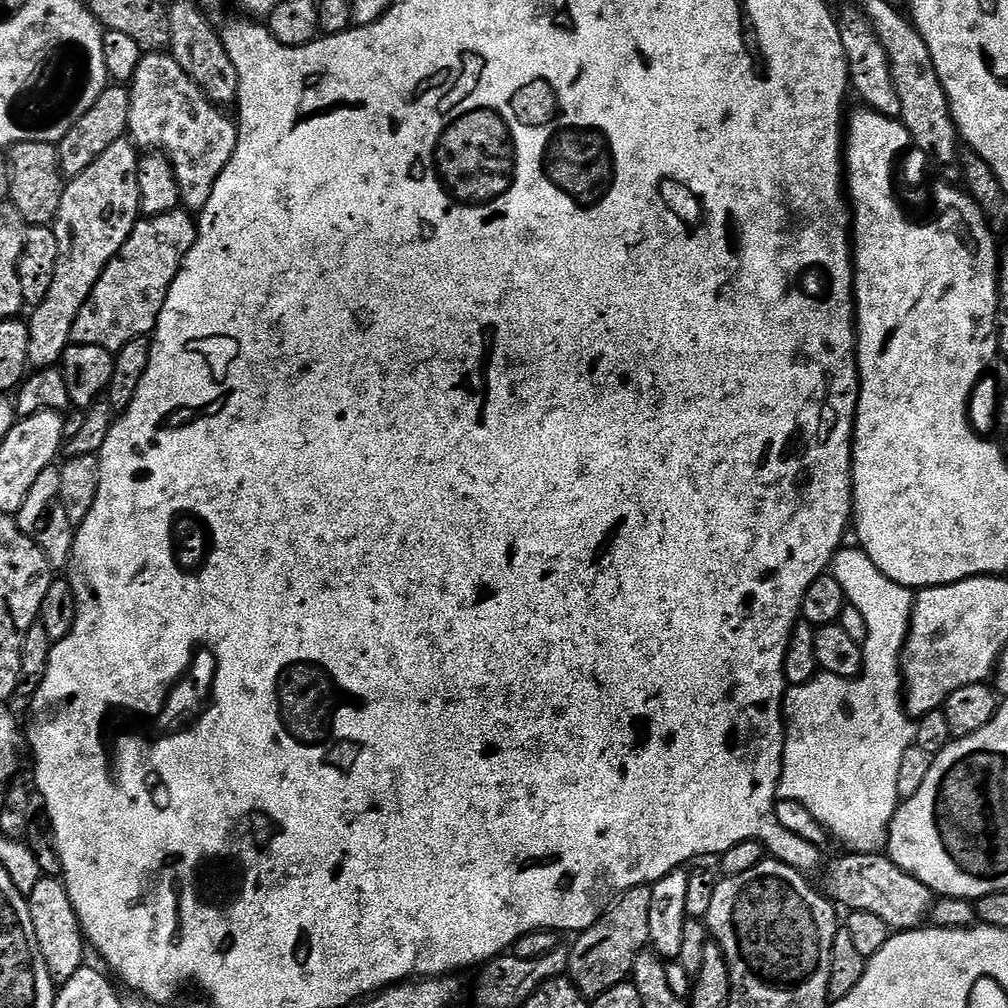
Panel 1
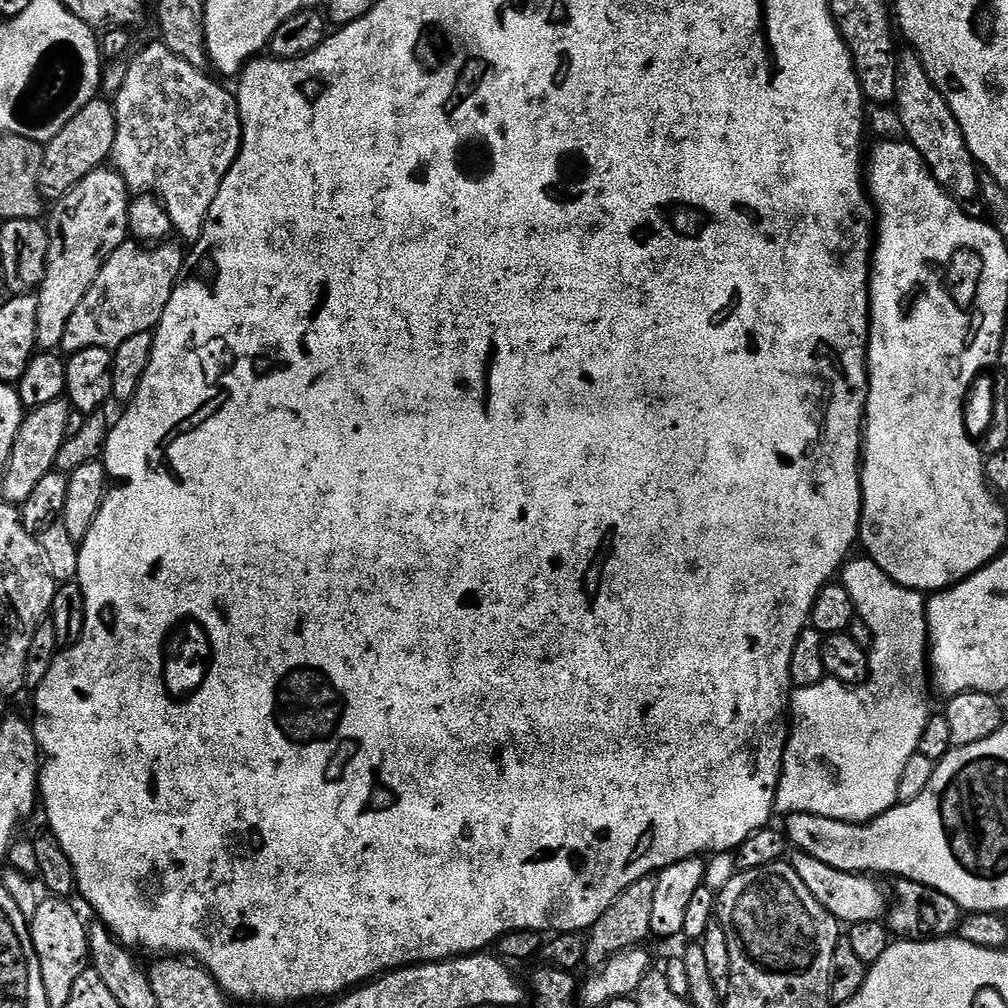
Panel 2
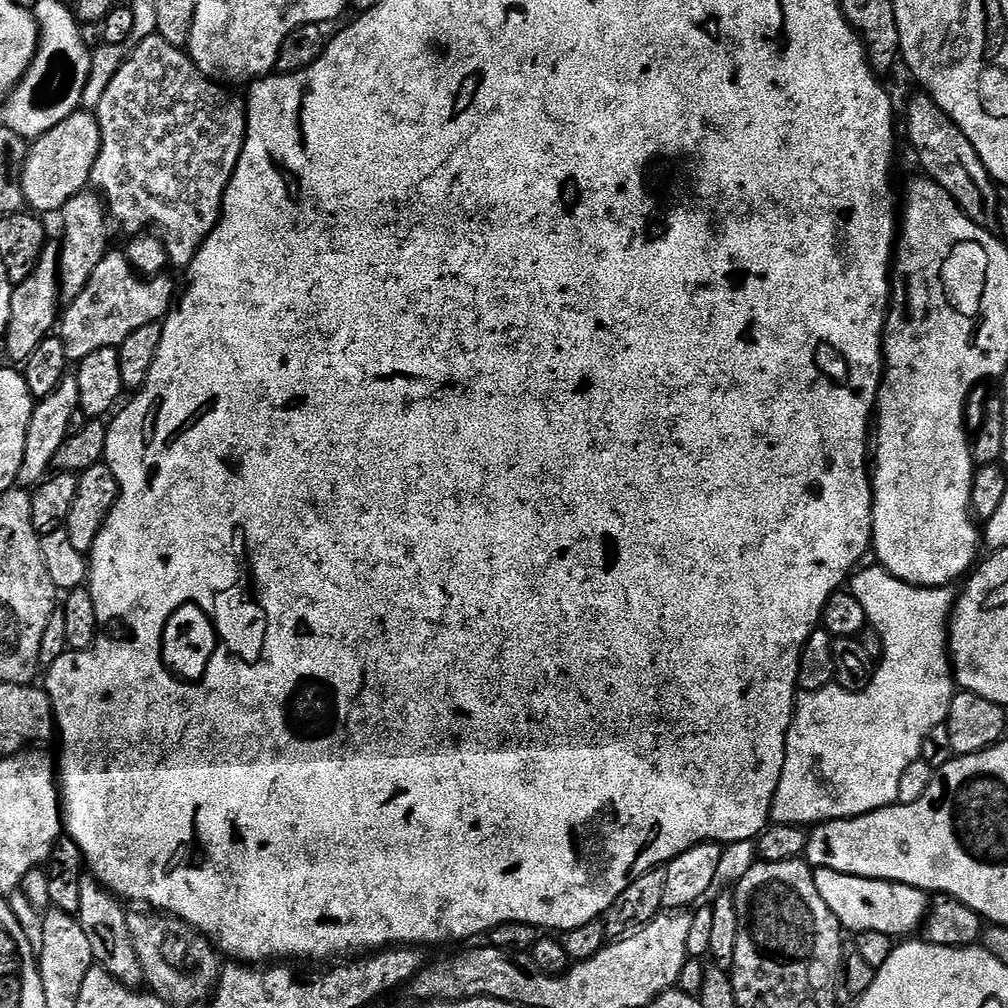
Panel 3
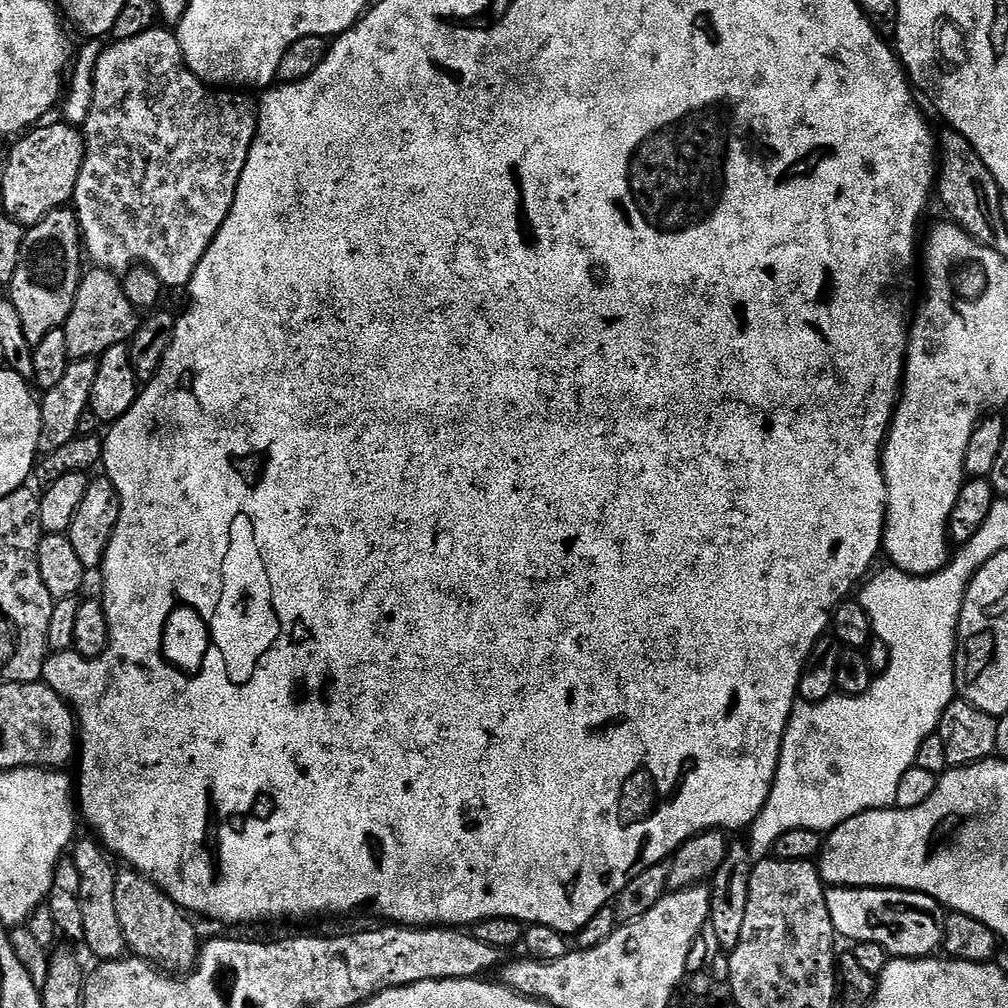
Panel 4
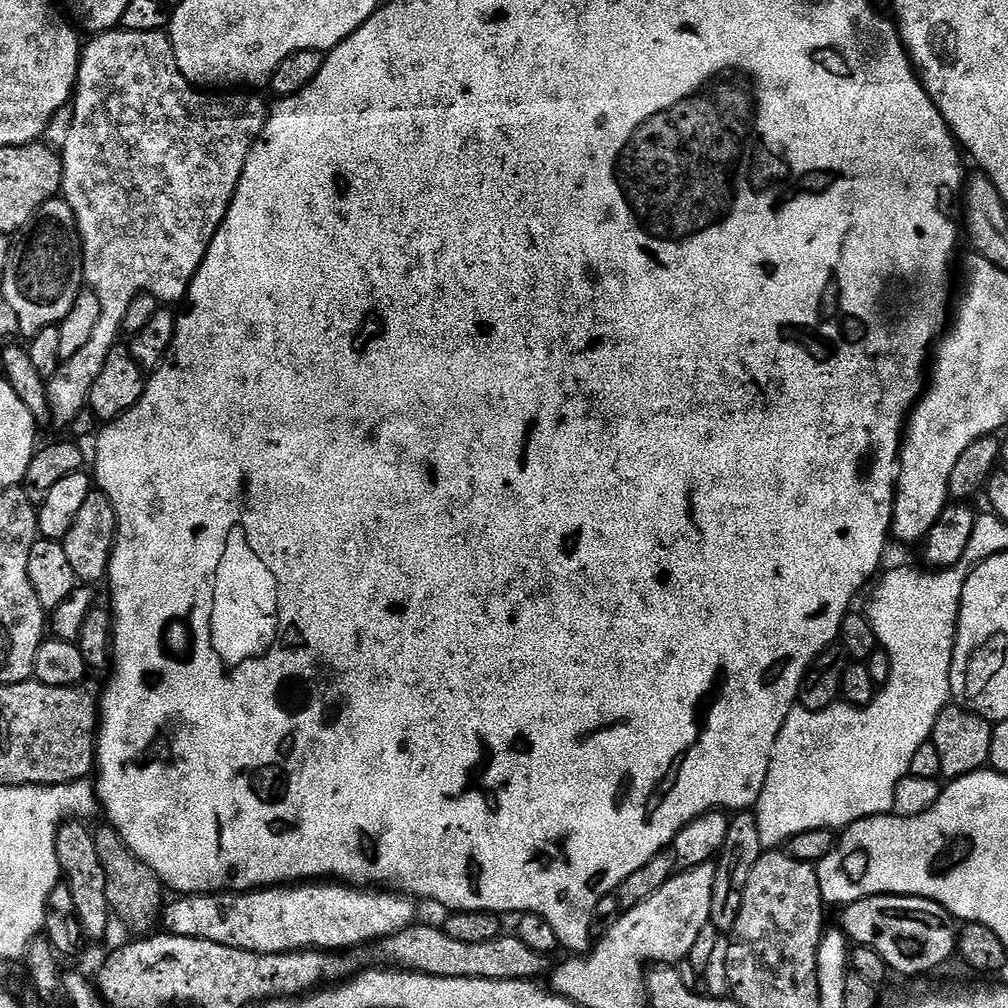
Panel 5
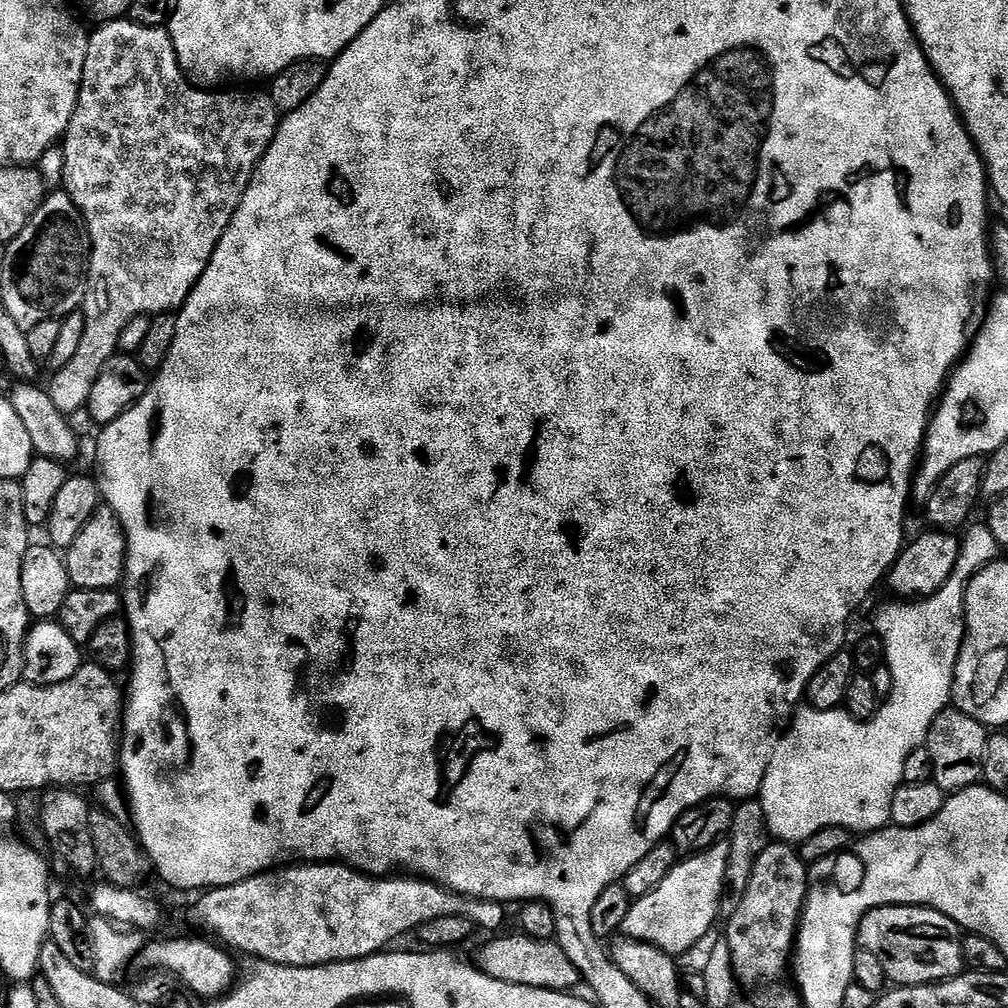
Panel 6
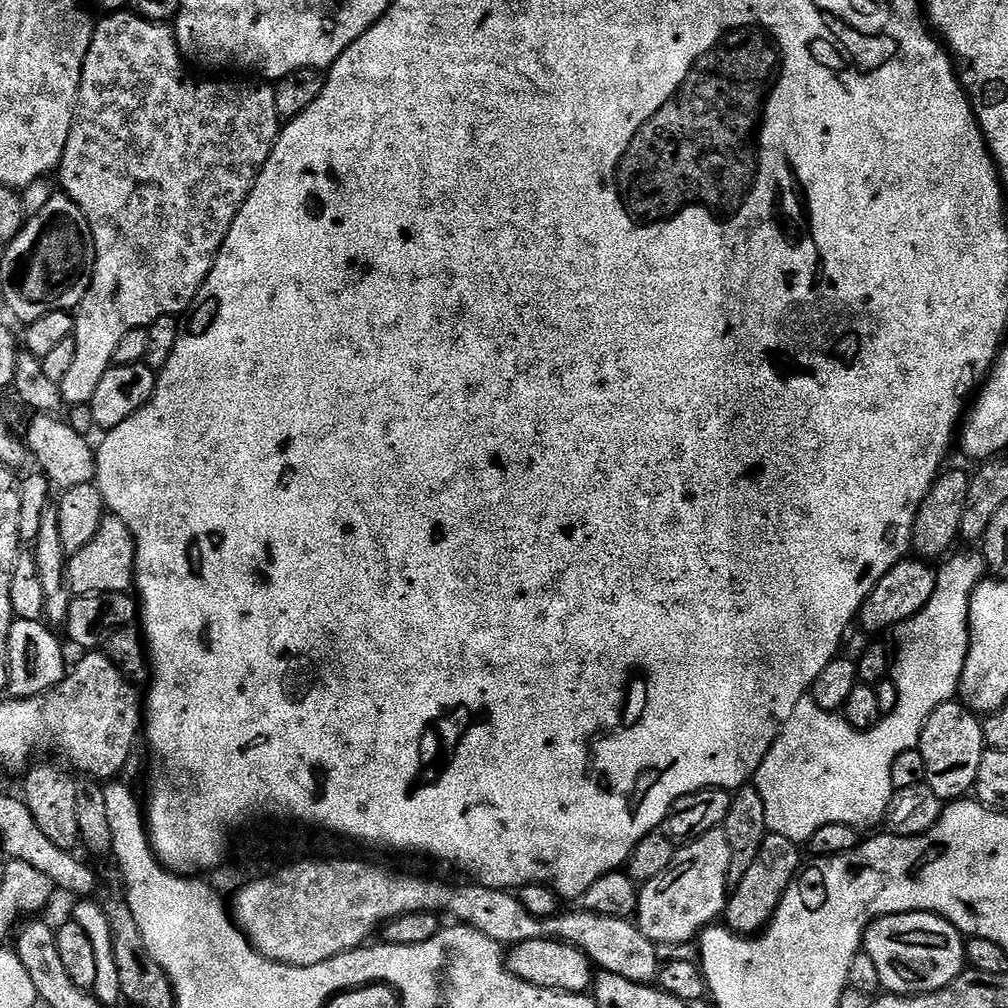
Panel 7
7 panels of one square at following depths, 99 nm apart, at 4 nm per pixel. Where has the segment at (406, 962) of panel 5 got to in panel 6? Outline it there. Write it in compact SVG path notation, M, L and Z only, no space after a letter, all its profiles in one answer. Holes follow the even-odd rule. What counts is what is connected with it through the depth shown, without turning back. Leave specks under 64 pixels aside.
M496 934L480 948L480 953L474 957L474 963L481 972L485 972L490 978L498 978L498 982L510 982L514 986L530 986L531 988L541 988L551 992L571 993L575 984L581 983L580 971L566 958L566 950L555 940L535 940L523 934L516 936L504 936L505 934Z

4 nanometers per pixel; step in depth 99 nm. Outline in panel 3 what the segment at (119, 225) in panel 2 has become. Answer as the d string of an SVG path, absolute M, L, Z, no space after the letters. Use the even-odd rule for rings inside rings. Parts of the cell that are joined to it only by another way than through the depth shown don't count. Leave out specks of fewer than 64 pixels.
M95 191L79 192L58 213L60 224L64 227L64 237L58 240L60 254L60 291L65 301L71 302L75 296L90 282L90 274L94 274L94 266L102 262L102 258L110 250L108 244L109 217L105 205Z

